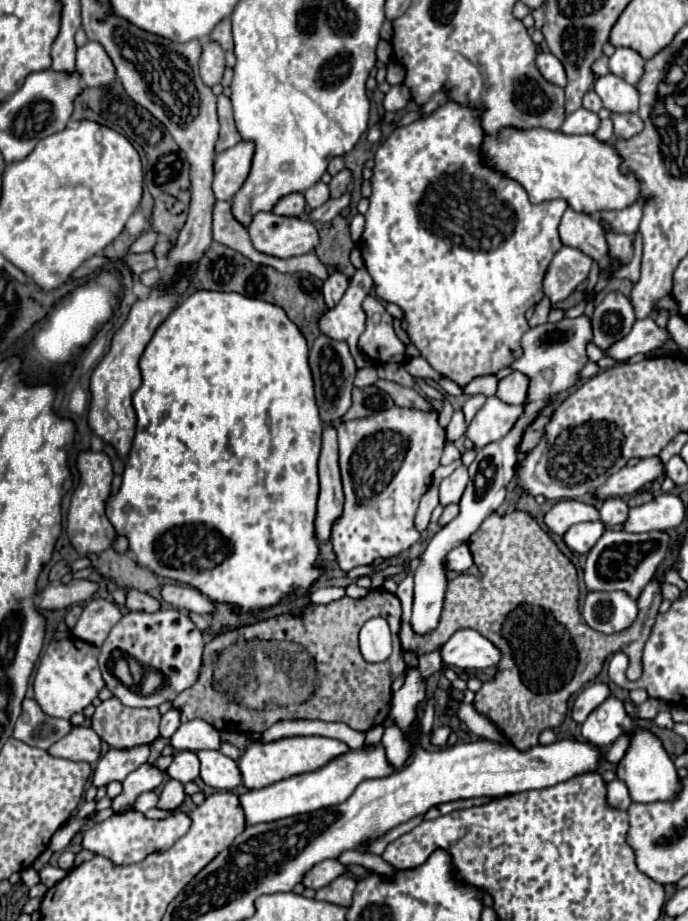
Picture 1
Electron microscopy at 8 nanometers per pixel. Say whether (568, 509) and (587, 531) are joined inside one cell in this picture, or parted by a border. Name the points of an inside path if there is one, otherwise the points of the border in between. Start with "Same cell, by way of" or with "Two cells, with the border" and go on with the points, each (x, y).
Two cells, with the border (563, 537), (572, 526), (599, 519)

